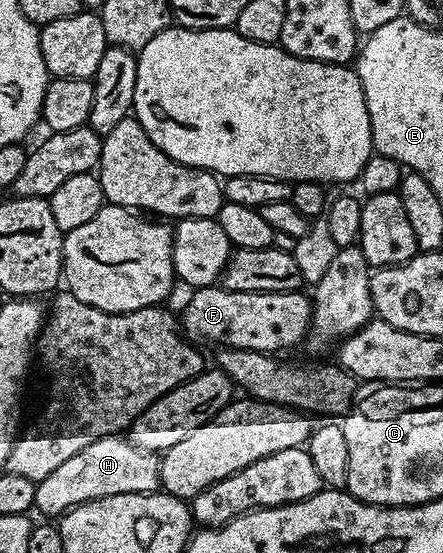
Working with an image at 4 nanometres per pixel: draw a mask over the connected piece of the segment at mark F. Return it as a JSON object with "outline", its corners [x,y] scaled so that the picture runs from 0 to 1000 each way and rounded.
{"outline":[[[503,519],[447,523],[431,532],[411,573],[411,602],[436,618],[481,617],[481,626],[562,631],[621,640],[693,611],[704,586],[704,546],[686,526],[666,530],[567,530]]]}

